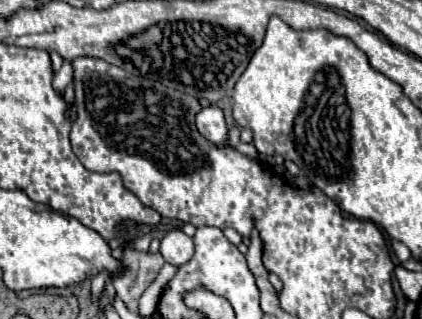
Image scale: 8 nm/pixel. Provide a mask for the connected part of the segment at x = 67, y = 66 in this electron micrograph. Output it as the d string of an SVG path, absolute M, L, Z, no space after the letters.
M63 59L63 67L57 71L55 79L53 79L53 85L60 95L64 96L65 87L71 83L73 79L73 67L71 67L71 61L69 59Z

